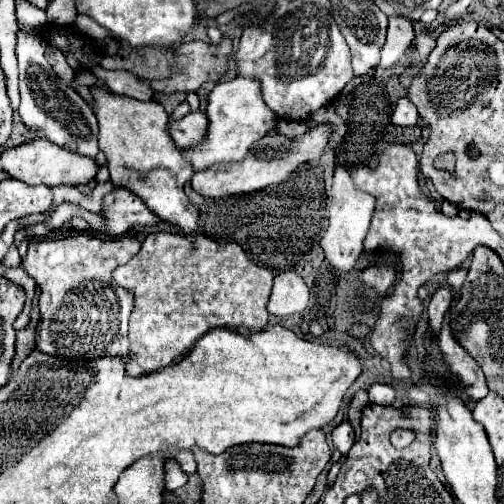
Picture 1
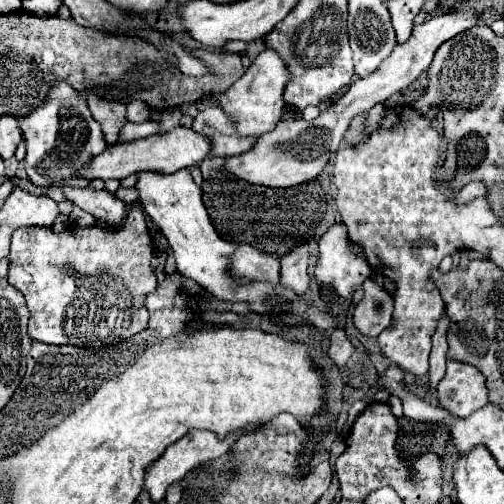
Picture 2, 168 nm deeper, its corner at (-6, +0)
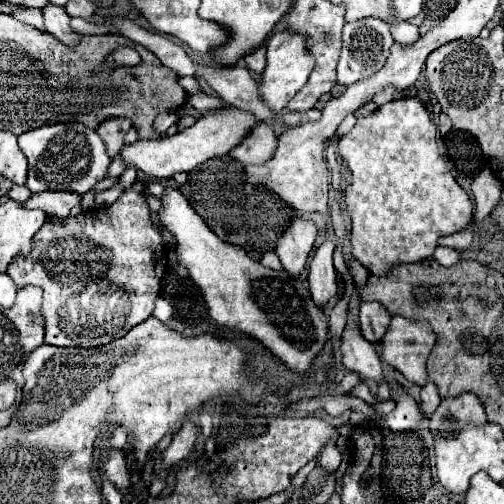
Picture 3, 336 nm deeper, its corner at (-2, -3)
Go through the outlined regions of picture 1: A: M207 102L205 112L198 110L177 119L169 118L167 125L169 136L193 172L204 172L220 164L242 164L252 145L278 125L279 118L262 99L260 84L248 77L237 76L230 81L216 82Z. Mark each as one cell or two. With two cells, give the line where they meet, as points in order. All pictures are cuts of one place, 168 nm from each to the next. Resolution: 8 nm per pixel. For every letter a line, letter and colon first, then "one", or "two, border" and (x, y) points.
A: two, border (205, 112), (207, 124), (202, 137), (194, 144), (180, 149)

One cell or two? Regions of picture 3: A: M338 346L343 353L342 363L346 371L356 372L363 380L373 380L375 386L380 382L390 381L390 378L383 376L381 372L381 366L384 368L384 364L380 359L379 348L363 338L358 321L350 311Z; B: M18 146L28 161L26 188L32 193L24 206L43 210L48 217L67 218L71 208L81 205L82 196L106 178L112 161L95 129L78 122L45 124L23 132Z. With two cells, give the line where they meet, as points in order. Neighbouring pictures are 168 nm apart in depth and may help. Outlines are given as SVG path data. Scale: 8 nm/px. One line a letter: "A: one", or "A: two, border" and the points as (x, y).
A: one
B: two, border (32, 193), (44, 190), (63, 190), (75, 192), (81, 196)

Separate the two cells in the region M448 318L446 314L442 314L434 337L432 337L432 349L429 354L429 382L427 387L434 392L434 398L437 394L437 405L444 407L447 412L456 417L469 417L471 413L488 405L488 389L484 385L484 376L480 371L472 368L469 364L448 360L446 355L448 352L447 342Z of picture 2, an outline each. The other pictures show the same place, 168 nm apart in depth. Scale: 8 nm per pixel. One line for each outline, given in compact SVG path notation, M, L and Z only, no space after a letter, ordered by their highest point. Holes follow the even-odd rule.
M442 314L434 337L432 337L432 349L429 354L429 382L427 387L435 392L438 383L443 379L446 372L446 364L448 359L446 357L448 352L447 342L448 318L446 314Z
M448 360L446 372L434 392L437 405L456 417L469 417L471 413L488 405L488 389L484 376L469 364Z

